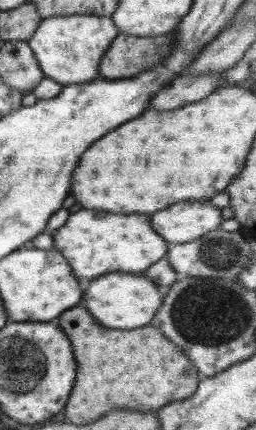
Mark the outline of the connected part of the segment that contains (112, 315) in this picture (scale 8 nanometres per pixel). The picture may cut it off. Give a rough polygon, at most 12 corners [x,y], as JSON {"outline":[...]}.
{"outline":[[143,273],[84,284],[83,306],[109,329],[149,325],[169,287]]}

